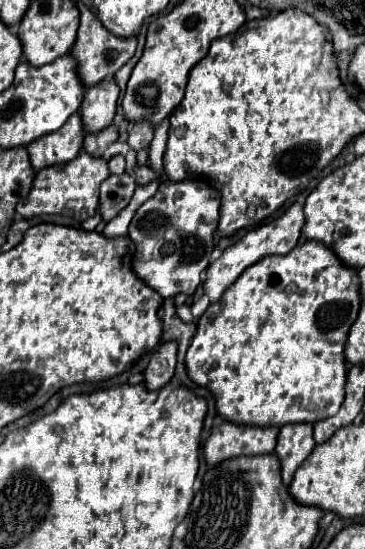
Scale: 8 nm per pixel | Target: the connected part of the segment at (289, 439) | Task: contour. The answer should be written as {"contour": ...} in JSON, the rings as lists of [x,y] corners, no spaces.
{"contour":[[[287,424],[279,432],[275,454],[281,460],[283,482],[289,484],[293,480],[295,470],[315,448],[313,440],[313,424]]]}

